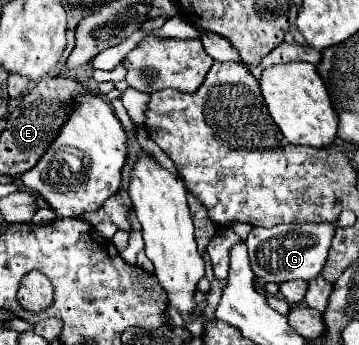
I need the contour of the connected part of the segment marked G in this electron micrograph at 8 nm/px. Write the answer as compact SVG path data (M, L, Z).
M281 224L273 228L253 228L245 240L251 268L259 280L275 284L317 278L327 262L333 234L333 224Z

